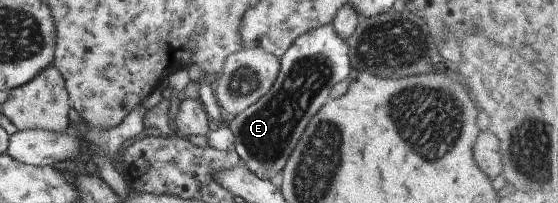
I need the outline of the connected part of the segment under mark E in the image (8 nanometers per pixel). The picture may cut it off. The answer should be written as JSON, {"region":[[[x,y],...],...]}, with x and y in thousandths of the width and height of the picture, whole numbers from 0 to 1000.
{"region":[[[595,108],[532,177],[511,246],[511,261],[498,286],[498,305],[502,335],[486,429],[432,557],[407,576],[407,626],[419,665],[419,744],[425,749],[428,783],[439,798],[439,823],[470,887],[486,882],[493,852],[500,852],[507,833],[554,591],[590,488],[588,458],[599,404],[624,389],[625,350],[629,350],[622,286],[622,207],[606,177]]]}

